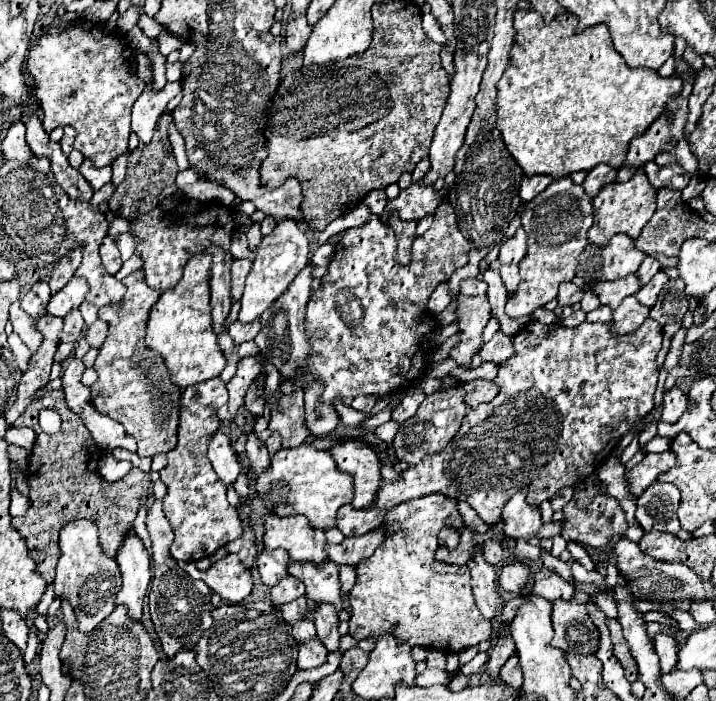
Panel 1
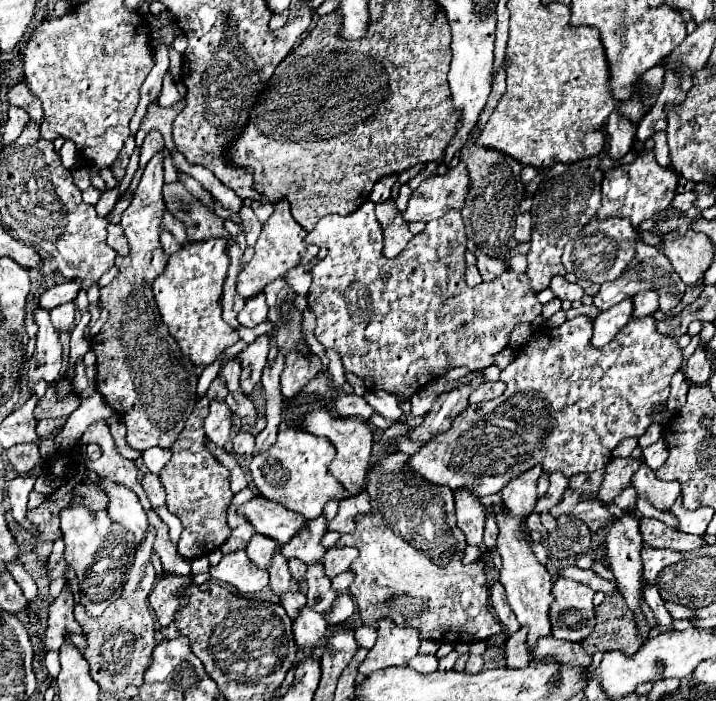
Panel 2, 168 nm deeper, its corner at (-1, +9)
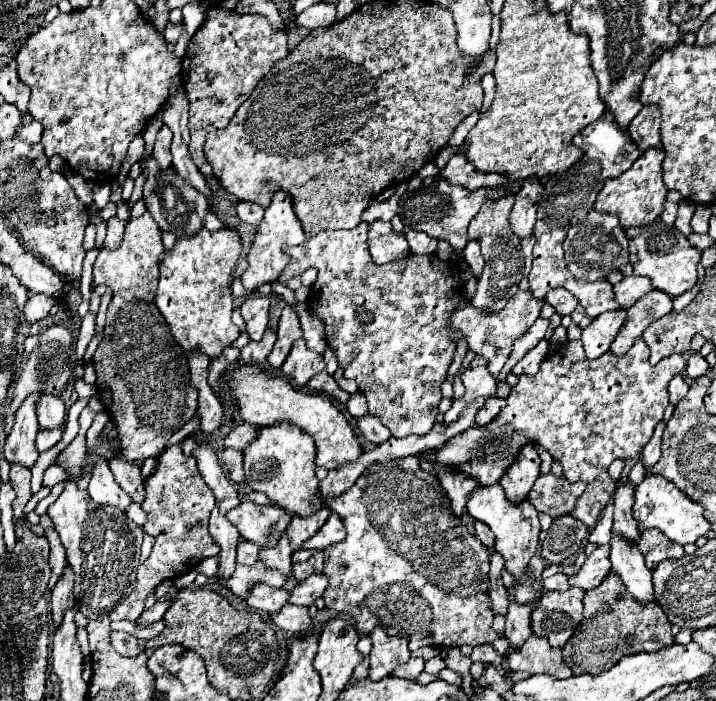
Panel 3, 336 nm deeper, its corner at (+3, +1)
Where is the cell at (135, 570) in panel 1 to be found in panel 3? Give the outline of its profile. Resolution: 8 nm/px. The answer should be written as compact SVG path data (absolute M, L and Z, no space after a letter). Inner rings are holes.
M97 457L93 461L93 475L87 491L93 503L97 505L111 505L111 507L125 509L131 503L131 497L117 485L105 457Z

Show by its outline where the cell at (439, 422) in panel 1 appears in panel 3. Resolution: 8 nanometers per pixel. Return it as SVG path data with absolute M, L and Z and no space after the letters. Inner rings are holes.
M475 357L467 365L467 369L461 375L461 381L465 385L465 395L459 399L453 399L451 409L445 413L445 423L453 423L457 419L457 415L463 411L463 407L467 407L469 403L473 403L479 397L495 395L495 389L497 389L497 381L489 373L487 361L483 357Z

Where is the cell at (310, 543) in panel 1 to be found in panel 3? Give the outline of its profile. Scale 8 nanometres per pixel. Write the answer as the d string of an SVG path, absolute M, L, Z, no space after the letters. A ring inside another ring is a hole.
M241 501L237 509L231 509L227 515L227 521L235 525L243 539L257 543L259 547L271 543L271 539L279 539L279 535L285 531L291 517L277 505L257 505L253 501ZM269 529L275 529L273 535L269 535Z

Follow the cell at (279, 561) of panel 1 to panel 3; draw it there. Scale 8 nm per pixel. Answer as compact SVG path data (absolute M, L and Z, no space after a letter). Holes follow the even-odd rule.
M247 541L239 543L239 547L237 547L237 563L251 565L251 563L257 561L257 555L259 555L259 547L255 547L255 543L247 543Z

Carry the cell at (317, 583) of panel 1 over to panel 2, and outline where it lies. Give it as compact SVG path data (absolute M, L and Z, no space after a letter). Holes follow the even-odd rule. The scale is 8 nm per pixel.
M323 515L319 519L309 519L307 531L301 531L299 535L295 535L295 539L291 539L291 543L287 543L287 547L281 547L281 555L285 559L299 559L305 565L319 563L327 551L321 545L325 531L327 531L327 525Z

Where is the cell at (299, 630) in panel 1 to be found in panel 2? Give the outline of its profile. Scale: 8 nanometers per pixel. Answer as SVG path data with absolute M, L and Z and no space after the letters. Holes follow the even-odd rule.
M299 591L297 593L287 593L287 595L281 597L281 603L283 603L287 615L291 619L297 619L299 617L299 611L307 605L307 597L303 593L299 593Z

